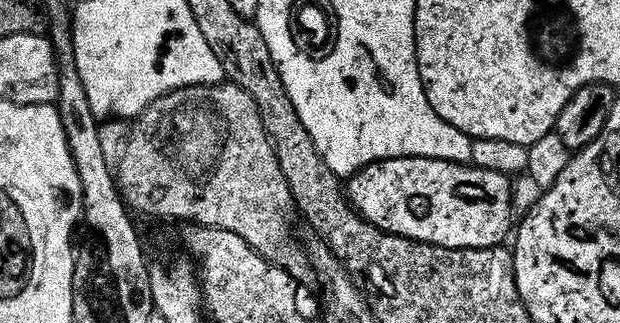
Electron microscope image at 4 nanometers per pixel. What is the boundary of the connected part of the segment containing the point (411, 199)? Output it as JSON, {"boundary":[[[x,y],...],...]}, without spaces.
{"boundary":[[[398,156],[356,170],[346,181],[345,195],[348,204],[382,232],[446,248],[493,248],[502,245],[513,228],[512,183],[512,177],[497,174],[497,170],[481,170],[470,162],[458,164],[441,158]]]}

